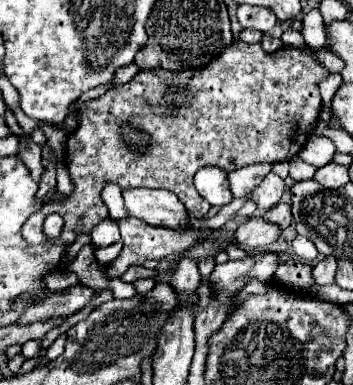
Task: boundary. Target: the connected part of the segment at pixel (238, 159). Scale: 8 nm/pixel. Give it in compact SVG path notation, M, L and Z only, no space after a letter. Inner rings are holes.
M236 40L236 42L232 42L230 46L226 46L212 62L208 62L206 66L202 66L202 68L198 68L198 70L178 70L178 72L164 70L164 68L140 70L128 84L110 88L110 90L108 90L104 96L100 96L100 98L94 98L94 100L88 100L88 102L82 102L82 104L76 104L78 114L80 114L80 116L78 116L80 124L78 124L78 128L68 136L68 142L66 142L66 166L70 168L70 178L72 178L72 182L74 182L74 192L72 192L72 196L66 196L64 202L52 200L52 202L48 202L48 204L44 204L38 212L34 212L34 214L24 222L24 230L22 230L22 232L24 232L24 240L26 240L28 244L42 244L42 242L46 242L46 236L44 236L44 232L42 232L42 222L44 222L46 214L52 214L52 212L58 212L58 214L64 218L62 234L52 240L54 244L66 244L66 246L70 246L70 244L74 242L76 234L80 234L80 232L88 232L88 234L90 234L90 230L92 230L98 222L102 222L102 220L108 218L108 208L102 204L102 198L100 198L100 190L102 190L108 182L116 182L120 188L136 188L136 186L166 188L166 190L174 192L174 194L180 198L180 202L186 206L186 212L188 212L190 216L204 218L204 216L210 212L210 204L196 192L194 182L192 182L194 174L196 174L202 166L218 166L218 168L222 168L222 170L226 170L226 172L232 172L232 170L236 170L236 168L242 168L242 166L248 166L248 164L254 164L254 162L270 162L270 164L274 164L274 162L286 162L286 160L296 158L298 152L302 150L304 142L308 140L310 130L312 130L312 126L314 126L314 122L318 120L318 114L320 114L322 98L320 98L320 92L318 92L318 84L330 74L326 68L322 68L322 66L310 56L310 52L312 52L312 50L298 50L298 48L284 46L284 48L276 50L274 54L266 54L260 44L246 44L246 42L242 42L242 40ZM126 122L134 124L136 128L148 132L148 134L152 136L152 148L150 148L150 152L148 152L146 156L136 156L136 154L132 154L132 152L128 150L126 144L122 144L118 128L120 128L120 124L126 124Z

